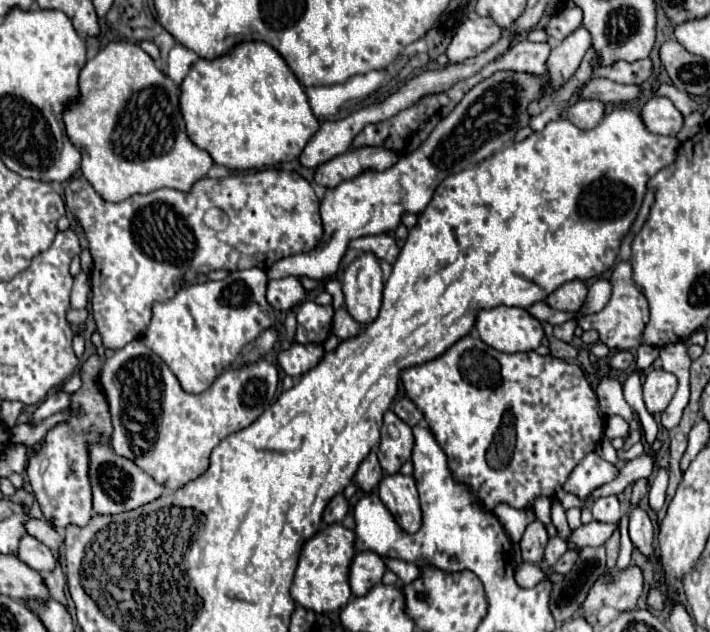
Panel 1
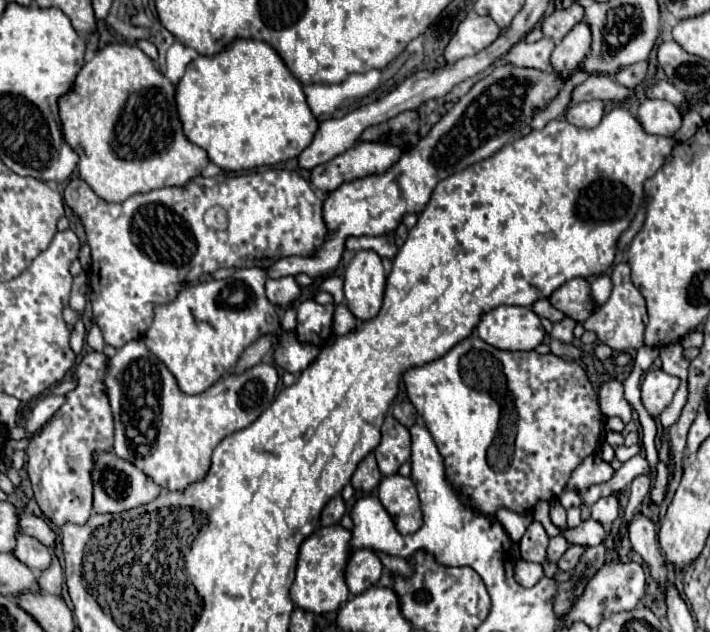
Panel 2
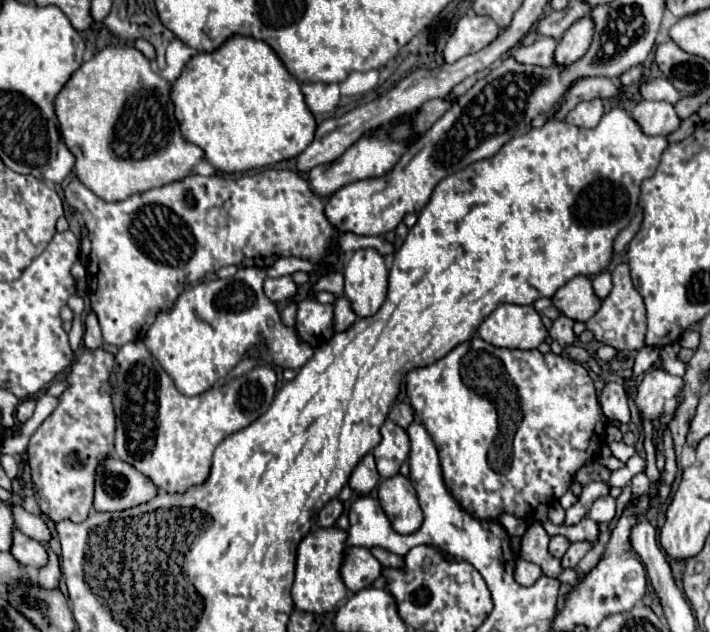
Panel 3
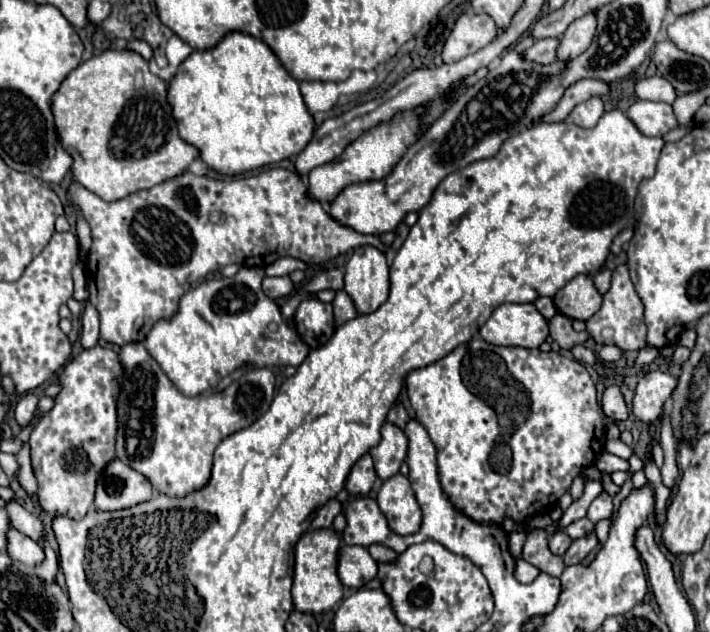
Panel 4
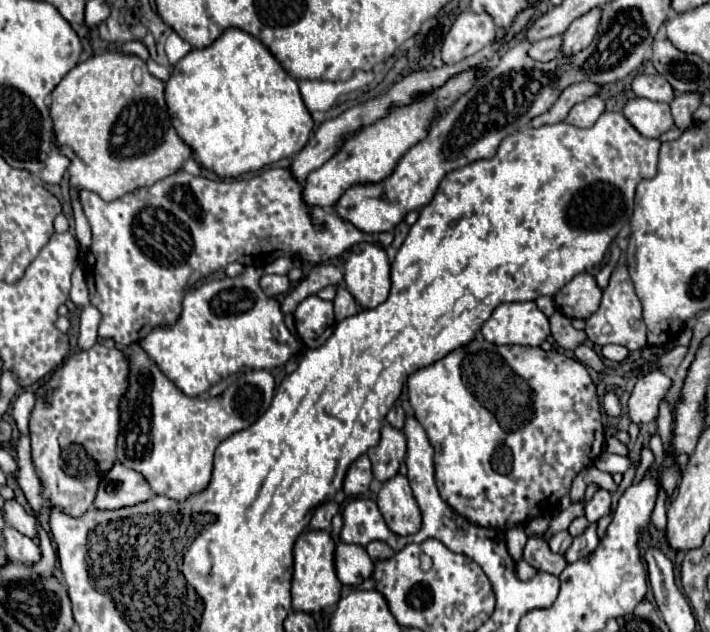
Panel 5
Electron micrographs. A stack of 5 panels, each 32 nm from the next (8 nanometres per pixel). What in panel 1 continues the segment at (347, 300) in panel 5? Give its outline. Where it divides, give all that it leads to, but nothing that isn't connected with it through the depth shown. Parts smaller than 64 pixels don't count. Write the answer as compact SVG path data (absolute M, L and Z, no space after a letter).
M344 308L334 312L334 320L332 320L332 330L340 340L350 340L362 334L362 326L358 322L354 322L348 312Z

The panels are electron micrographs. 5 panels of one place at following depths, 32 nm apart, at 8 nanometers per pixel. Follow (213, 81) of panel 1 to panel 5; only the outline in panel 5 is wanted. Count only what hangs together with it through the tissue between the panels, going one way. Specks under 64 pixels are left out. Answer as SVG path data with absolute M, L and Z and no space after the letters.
M236 28L226 30L212 46L192 50L176 64L166 82L166 104L178 136L192 148L194 158L206 170L222 178L236 178L294 156L306 146L314 128L312 116L302 102L298 82L284 72L280 62L258 38Z

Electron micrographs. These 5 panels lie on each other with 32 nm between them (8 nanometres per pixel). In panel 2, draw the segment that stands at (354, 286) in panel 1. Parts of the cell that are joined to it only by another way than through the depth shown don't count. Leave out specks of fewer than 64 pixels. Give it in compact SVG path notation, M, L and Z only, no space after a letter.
M372 250L358 252L344 272L346 306L358 320L372 320L380 310L384 296L384 268L382 260Z

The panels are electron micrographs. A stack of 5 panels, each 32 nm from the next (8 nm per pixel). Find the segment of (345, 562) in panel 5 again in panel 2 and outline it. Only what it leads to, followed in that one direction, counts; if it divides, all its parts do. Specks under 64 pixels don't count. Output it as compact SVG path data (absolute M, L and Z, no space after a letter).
M352 550L352 556L346 566L346 584L356 596L374 586L382 576L382 562L372 550Z

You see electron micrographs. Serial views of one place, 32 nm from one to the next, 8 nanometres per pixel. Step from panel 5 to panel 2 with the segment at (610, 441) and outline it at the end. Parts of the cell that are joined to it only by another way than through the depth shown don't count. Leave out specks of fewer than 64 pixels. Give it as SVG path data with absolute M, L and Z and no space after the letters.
M621 445L618 447L613 447L615 450L616 458L625 463L633 456L637 455L641 451L641 447L639 445L633 445L631 447L626 447L625 445Z

